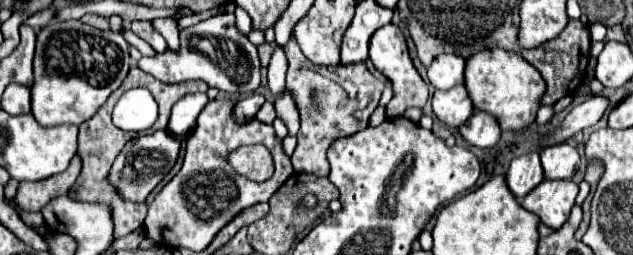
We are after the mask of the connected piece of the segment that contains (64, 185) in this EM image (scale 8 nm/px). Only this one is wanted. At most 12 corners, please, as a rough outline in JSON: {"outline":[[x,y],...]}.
{"outline":[[80,155],[70,167],[38,183],[20,183],[16,203],[40,211],[66,195],[82,169]]}

